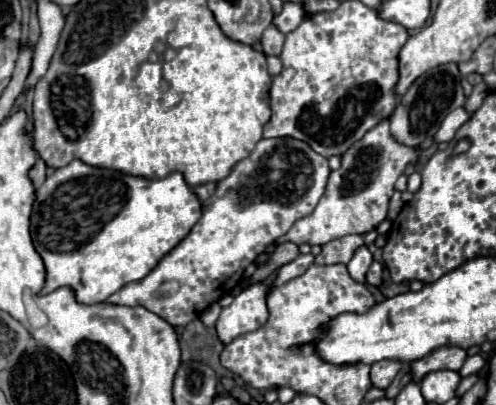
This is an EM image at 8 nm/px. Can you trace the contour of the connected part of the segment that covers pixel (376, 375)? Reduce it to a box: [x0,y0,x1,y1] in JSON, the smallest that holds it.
[370,359,402,389]

